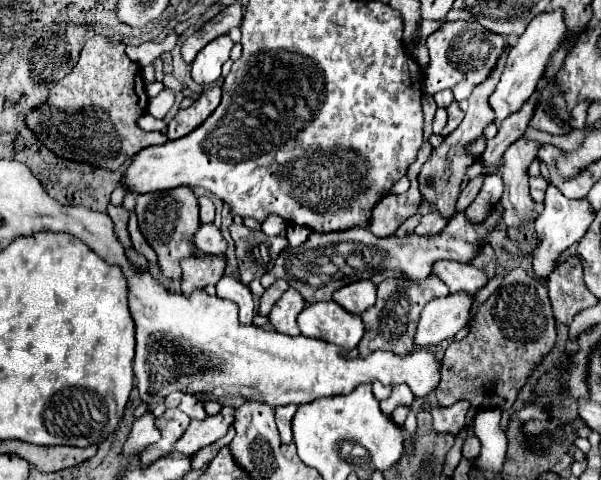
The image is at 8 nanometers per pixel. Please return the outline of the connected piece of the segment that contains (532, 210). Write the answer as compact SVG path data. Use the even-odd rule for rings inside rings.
M522 137L508 147L508 151L498 163L506 183L502 195L506 227L516 227L516 229L530 227L538 217L536 203L530 197L530 187L528 187L528 179L530 179L528 165L536 159L538 147L540 147L538 143L532 143Z

